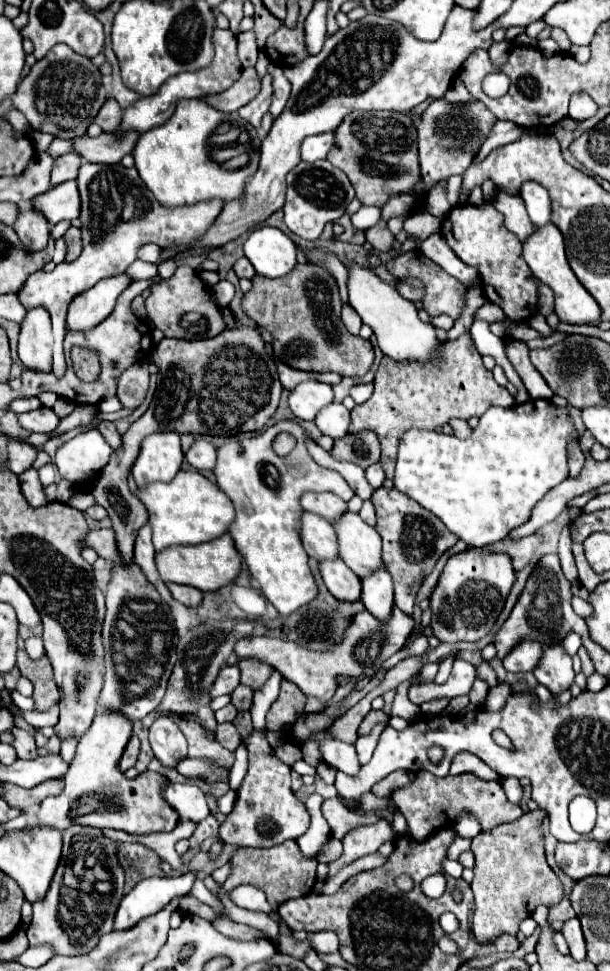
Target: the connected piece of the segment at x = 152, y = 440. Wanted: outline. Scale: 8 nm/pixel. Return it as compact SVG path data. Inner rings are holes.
M153 434L145 438L141 454L131 470L139 488L151 482L171 482L181 470L183 452L177 434Z

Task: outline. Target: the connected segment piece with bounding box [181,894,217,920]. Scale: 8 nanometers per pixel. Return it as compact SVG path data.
M190 894L184 896L181 899L181 910L183 912L189 912L189 914L197 914L205 920L211 920L211 918L217 918L217 914L213 910L209 910L209 906L199 901L194 901L194 897Z

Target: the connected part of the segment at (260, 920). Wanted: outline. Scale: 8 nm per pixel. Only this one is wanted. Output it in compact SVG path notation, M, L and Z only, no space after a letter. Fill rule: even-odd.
M219 892L217 896L221 898L221 902L223 902L225 910L227 910L227 916L231 920L247 924L247 926L253 926L253 928L261 930L271 940L275 940L275 936L279 936L279 926L271 916L267 916L263 912L251 912L251 910L243 910L243 908L235 906L233 902L229 902L229 898L225 898L225 892Z

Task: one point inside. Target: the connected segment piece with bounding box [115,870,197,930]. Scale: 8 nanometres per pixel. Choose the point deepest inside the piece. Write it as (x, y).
(149, 895)

